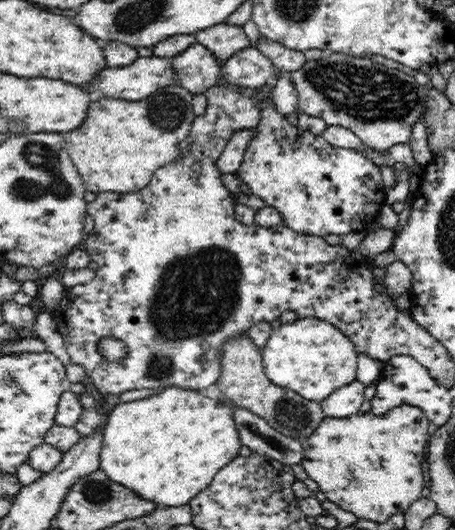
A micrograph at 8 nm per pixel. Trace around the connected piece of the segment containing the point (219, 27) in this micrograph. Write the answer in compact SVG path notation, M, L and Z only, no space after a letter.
M223 22L196 32L195 36L197 43L204 45L222 65L238 51L252 46L247 35L249 29L248 27L237 27Z

